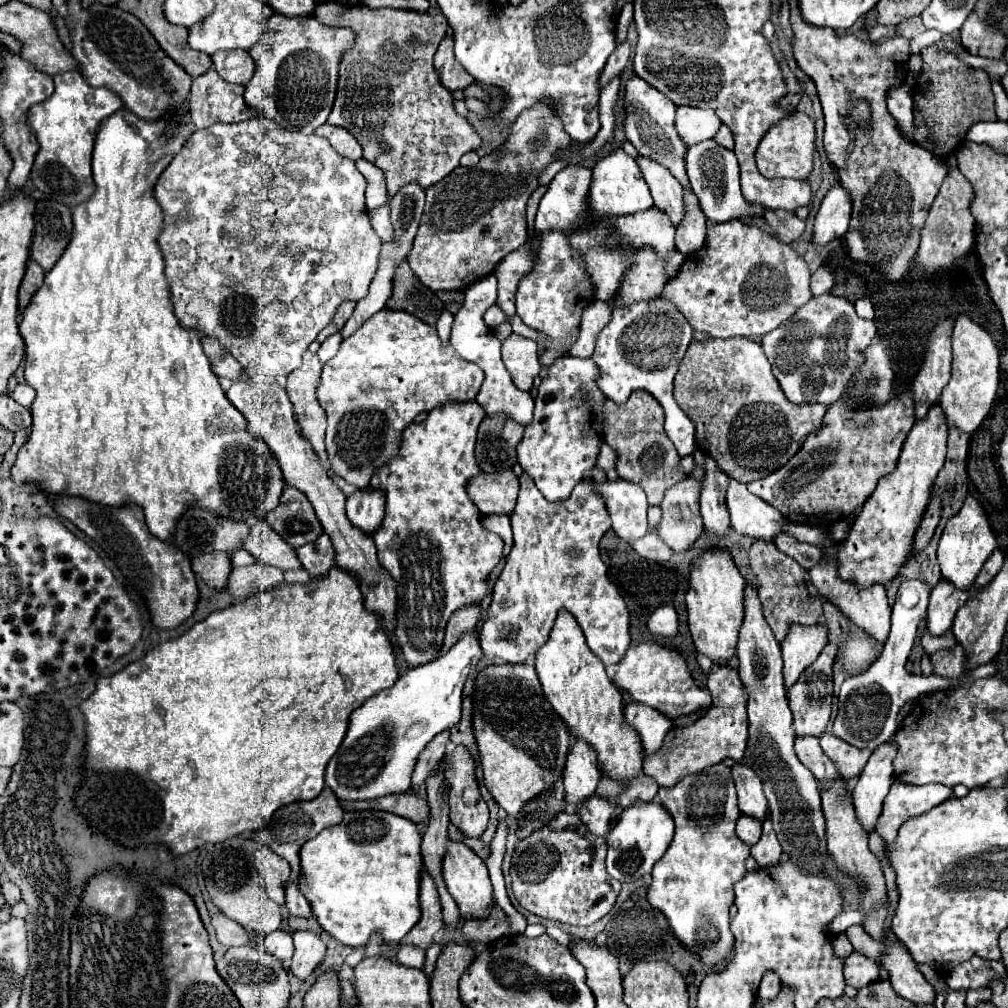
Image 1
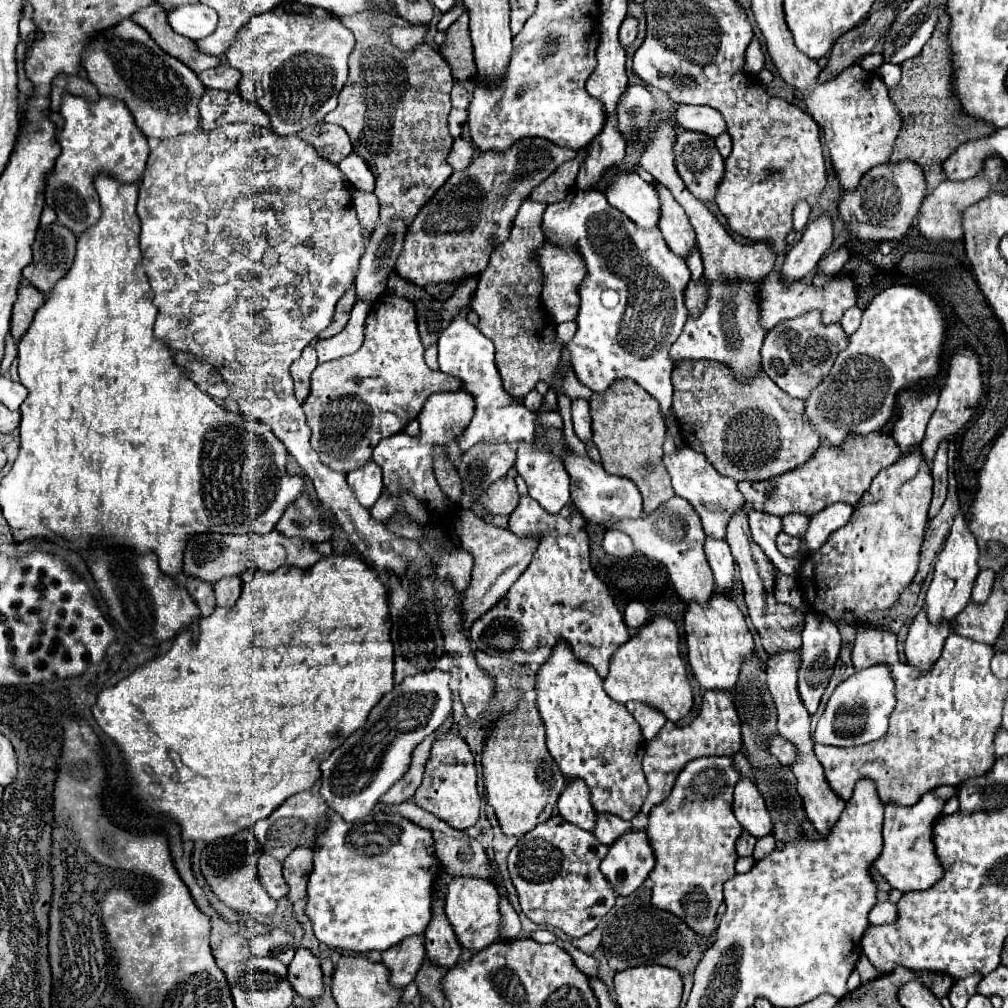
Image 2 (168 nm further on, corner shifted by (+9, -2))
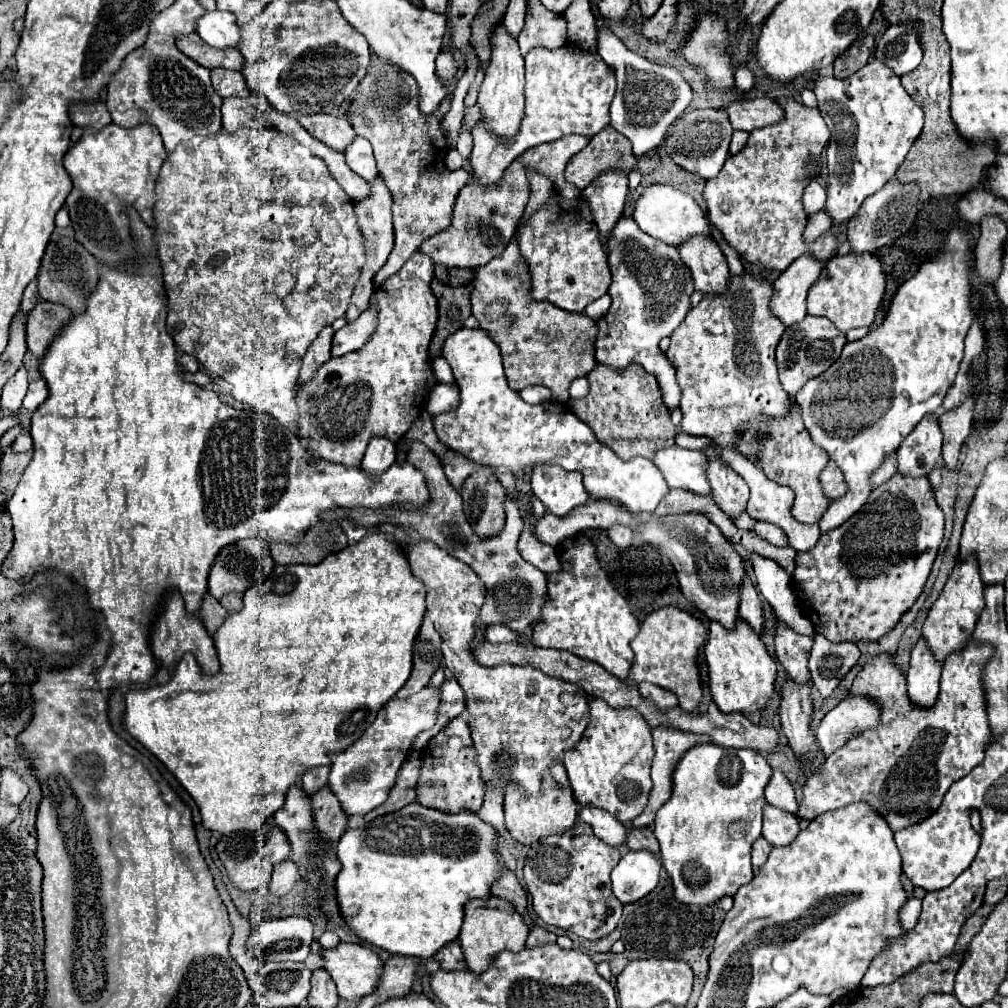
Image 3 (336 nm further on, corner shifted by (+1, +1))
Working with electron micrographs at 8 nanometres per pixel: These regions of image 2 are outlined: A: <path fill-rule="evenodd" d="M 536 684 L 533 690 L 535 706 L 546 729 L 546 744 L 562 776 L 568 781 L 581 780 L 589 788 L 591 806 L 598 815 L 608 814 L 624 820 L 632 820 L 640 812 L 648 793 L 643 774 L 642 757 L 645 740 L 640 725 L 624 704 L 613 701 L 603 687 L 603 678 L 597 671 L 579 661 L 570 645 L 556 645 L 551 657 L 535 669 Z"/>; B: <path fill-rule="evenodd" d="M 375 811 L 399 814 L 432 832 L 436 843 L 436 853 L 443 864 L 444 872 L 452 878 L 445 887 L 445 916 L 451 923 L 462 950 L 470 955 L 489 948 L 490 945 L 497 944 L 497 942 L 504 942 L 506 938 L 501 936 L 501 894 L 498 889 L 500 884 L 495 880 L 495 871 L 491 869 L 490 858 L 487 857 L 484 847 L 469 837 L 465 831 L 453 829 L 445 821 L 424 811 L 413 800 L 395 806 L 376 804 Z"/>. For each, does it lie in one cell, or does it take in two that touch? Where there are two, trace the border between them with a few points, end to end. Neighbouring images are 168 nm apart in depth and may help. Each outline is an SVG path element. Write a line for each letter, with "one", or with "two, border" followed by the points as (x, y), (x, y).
A: one
B: two, border (452, 878), (457, 876), (485, 878), (498, 887)

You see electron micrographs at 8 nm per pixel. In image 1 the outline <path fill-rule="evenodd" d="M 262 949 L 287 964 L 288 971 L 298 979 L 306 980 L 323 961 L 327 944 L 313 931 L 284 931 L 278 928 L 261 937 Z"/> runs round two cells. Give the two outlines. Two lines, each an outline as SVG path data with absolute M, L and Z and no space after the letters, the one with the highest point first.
M278 928L277 931L272 931L269 935L261 937L261 941L264 941L264 945L261 944L262 949L273 957L277 957L279 961L288 964L291 960L294 953L291 931Z
M292 931L294 953L288 962L288 971L298 979L306 980L323 961L327 944L313 931Z

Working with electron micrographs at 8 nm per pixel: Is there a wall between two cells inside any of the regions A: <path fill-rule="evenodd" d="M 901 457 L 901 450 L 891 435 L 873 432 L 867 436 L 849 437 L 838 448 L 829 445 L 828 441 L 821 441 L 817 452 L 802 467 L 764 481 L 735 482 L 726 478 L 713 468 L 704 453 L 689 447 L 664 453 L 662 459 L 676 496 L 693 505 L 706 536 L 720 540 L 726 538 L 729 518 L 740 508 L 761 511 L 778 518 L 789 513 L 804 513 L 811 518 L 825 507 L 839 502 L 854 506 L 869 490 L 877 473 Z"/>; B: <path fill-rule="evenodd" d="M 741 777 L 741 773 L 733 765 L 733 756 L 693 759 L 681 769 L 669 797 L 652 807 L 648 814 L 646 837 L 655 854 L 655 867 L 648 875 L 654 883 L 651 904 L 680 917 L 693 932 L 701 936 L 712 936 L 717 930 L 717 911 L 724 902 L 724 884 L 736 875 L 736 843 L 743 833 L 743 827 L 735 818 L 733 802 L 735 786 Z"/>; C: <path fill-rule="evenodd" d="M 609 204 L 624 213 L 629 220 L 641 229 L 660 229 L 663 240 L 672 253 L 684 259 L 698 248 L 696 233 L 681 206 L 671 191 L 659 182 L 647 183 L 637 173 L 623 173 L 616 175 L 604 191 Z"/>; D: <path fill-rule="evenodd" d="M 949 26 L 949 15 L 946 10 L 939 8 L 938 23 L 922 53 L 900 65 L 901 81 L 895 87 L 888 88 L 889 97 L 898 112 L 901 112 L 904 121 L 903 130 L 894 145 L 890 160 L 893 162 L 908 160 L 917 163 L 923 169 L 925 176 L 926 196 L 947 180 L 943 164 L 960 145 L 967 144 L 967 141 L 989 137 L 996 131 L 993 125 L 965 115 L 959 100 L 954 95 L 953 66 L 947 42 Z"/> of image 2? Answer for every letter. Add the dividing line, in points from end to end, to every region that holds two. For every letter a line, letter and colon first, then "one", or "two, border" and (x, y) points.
A: two, border (736, 482), (736, 486), (749, 508)
B: one
C: two, border (653, 183), (660, 200), (658, 227)
D: one

